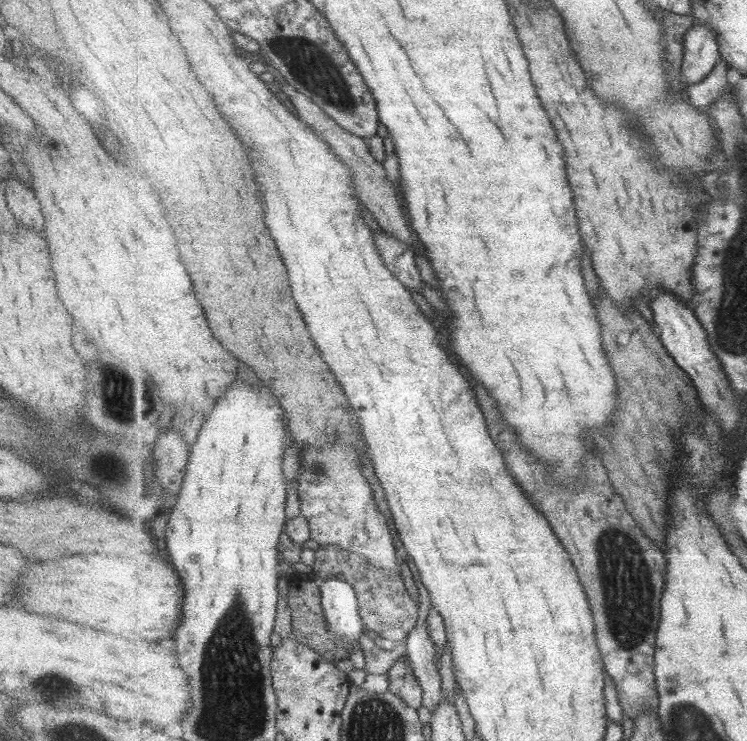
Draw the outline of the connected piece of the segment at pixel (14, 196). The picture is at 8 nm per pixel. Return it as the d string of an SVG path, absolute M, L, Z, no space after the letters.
M13 171L10 178L3 180L1 184L7 208L11 210L15 220L33 232L43 232L43 216L33 192L27 190Z

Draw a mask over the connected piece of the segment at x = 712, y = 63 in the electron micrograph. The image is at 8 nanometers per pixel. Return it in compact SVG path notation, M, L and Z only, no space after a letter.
M695 20L695 26L684 36L682 75L689 84L709 76L722 58L717 33Z

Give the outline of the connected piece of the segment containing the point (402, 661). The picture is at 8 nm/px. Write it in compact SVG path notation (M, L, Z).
M408 655L400 656L386 675L390 680L390 691L393 695L416 710L424 706L424 690Z

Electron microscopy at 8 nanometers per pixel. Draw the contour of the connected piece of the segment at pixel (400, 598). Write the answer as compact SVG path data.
M322 545L316 550L316 563L311 569L314 577L321 582L330 578L343 578L353 585L358 594L359 612L367 629L373 630L391 641L404 641L419 620L417 602L405 588L401 573L392 573L376 567L362 554L354 553L337 545Z

